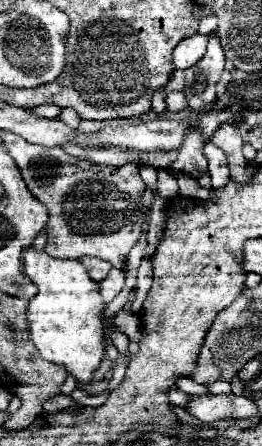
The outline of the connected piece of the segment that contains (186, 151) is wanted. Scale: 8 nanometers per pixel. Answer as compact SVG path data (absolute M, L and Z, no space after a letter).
M192 130L186 136L186 142L180 148L178 158L168 166L172 172L188 172L192 176L202 176L208 168L204 152L202 152L202 136L198 134L198 130Z

